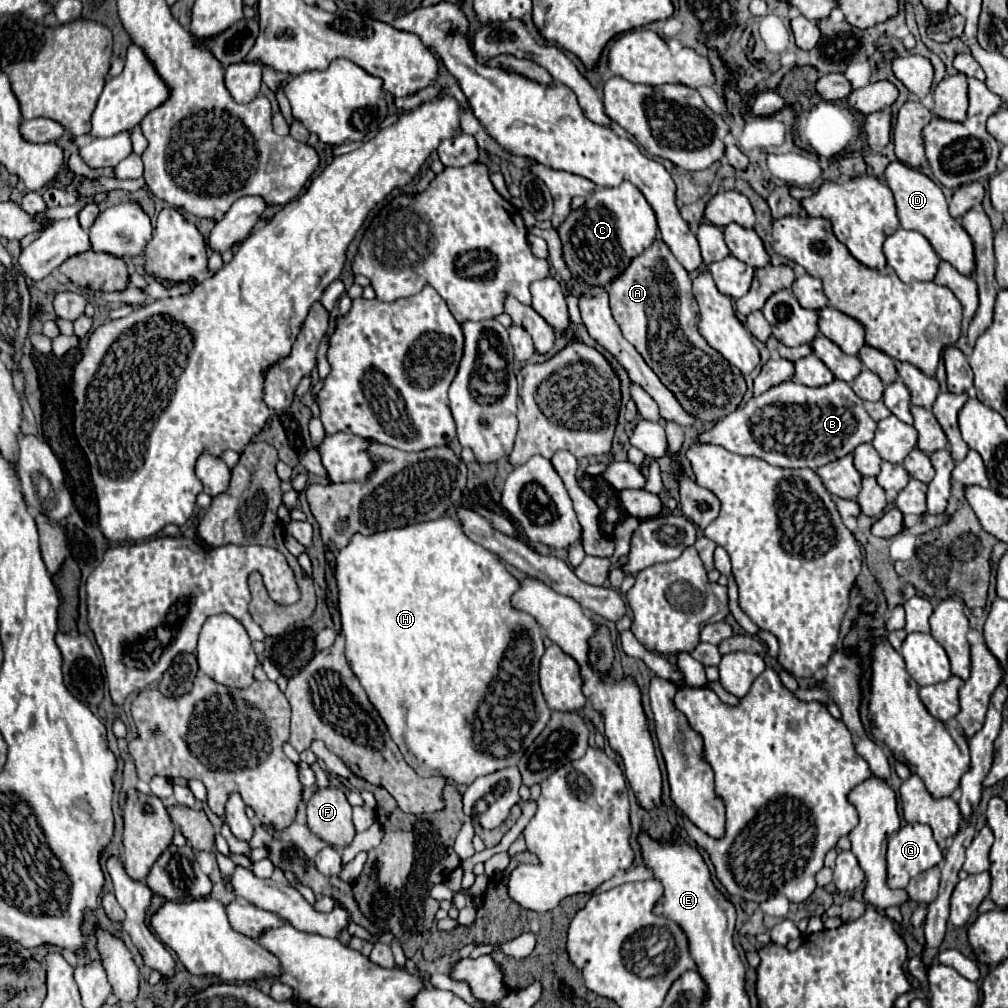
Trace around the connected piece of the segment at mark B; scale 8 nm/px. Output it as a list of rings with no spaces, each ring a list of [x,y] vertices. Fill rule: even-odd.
[[[789,379],[729,413],[711,431],[701,435],[701,443],[715,443],[739,455],[753,455],[775,467],[817,469],[845,457],[857,445],[869,443],[873,431],[875,421],[869,419],[863,401],[845,381],[835,379],[825,387],[811,389]]]

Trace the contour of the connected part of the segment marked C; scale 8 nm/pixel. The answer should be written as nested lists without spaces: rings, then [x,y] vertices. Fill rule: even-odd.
[[[621,183],[617,187],[609,187],[609,189],[597,189],[583,207],[571,211],[567,215],[567,219],[555,229],[561,245],[563,245],[563,259],[571,271],[573,277],[577,277],[579,281],[587,283],[587,285],[595,285],[595,287],[603,287],[607,289],[627,267],[629,263],[641,255],[647,247],[651,247],[651,243],[657,239],[657,219],[653,215],[653,209],[649,207],[647,199],[641,195],[641,191],[637,191],[637,187],[633,187],[633,183]]]

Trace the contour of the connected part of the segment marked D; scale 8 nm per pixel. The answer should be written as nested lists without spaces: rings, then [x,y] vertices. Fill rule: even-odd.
[[[893,161],[887,165],[885,181],[895,195],[899,225],[903,229],[913,229],[913,231],[919,231],[921,235],[925,235],[929,239],[929,243],[933,245],[935,253],[943,261],[951,263],[957,271],[961,271],[961,275],[971,277],[973,275],[973,241],[969,239],[969,235],[961,227],[961,223],[949,215],[947,199],[943,195],[941,187],[935,181],[931,181],[925,173],[921,173],[919,169],[913,169],[901,161]]]

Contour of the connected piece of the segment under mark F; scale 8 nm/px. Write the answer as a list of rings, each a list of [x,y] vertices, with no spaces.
[[[337,787],[317,789],[307,801],[307,825],[333,847],[349,845],[355,837],[355,827],[345,793]]]

